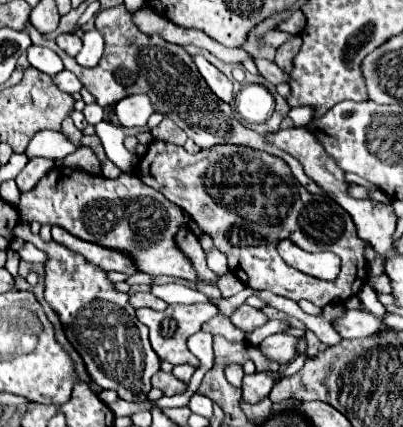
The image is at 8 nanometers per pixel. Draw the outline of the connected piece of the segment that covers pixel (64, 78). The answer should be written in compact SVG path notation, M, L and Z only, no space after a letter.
M69 71L57 73L57 75L53 77L53 83L55 83L61 91L65 91L65 93L75 93L75 91L79 91L79 89L83 87L81 81L79 81L73 73L69 73Z

